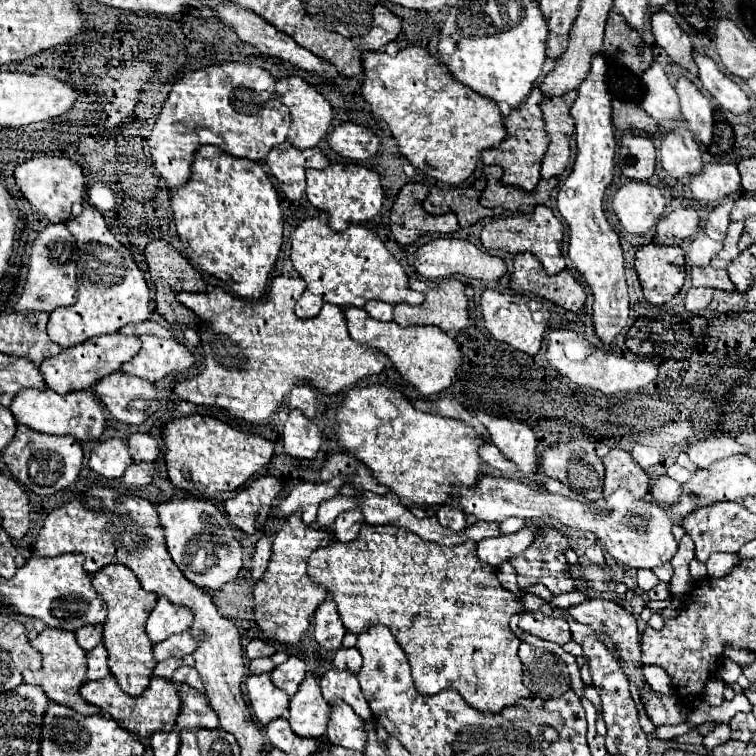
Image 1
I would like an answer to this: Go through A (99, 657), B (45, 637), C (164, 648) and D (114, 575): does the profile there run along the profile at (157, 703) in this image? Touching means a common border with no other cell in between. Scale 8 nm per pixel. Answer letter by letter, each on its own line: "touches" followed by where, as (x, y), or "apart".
A: touches (98, 679)
B: touches (88, 701)
C: apart
D: touches (125, 691)

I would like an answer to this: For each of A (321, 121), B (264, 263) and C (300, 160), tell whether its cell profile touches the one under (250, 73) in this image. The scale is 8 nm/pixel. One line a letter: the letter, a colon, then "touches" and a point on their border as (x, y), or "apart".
A: touches (285, 106)
B: touches (222, 151)
C: touches (273, 147)

